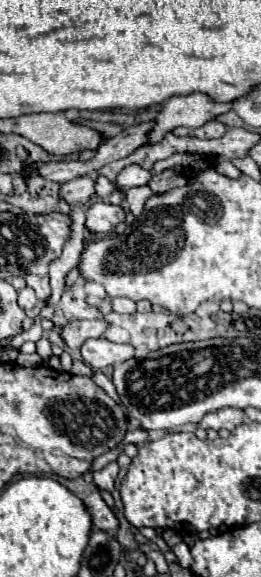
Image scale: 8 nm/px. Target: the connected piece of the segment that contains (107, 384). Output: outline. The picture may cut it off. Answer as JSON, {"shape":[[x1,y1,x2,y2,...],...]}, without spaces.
{"shape":[[94,373,92,379,94,379,96,385,102,387,102,389,104,389,104,391,106,391,106,393,116,401,116,403,120,403,120,397,118,397,118,393,116,393,116,389,114,389,114,383,112,383,104,373]]}

